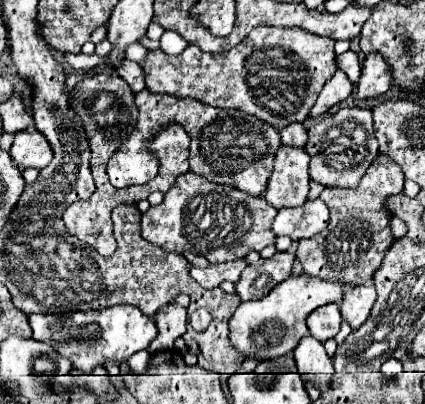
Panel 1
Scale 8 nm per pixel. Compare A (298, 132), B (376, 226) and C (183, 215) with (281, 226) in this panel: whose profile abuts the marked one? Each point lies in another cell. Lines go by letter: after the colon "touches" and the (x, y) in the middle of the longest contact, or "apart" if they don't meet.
A: apart
B: touches (327, 220)
C: touches (272, 224)

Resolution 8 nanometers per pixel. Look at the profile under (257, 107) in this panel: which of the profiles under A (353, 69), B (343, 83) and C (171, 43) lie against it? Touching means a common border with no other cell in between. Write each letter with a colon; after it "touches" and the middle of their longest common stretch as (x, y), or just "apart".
A: touches (337, 61)
B: touches (320, 91)
C: touches (172, 54)

